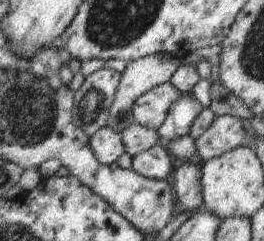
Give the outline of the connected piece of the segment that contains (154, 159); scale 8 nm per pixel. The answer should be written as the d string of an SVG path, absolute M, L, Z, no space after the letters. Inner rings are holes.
M157 144L138 153L132 161L132 170L139 175L156 180L171 180L171 173L176 166L171 153Z

